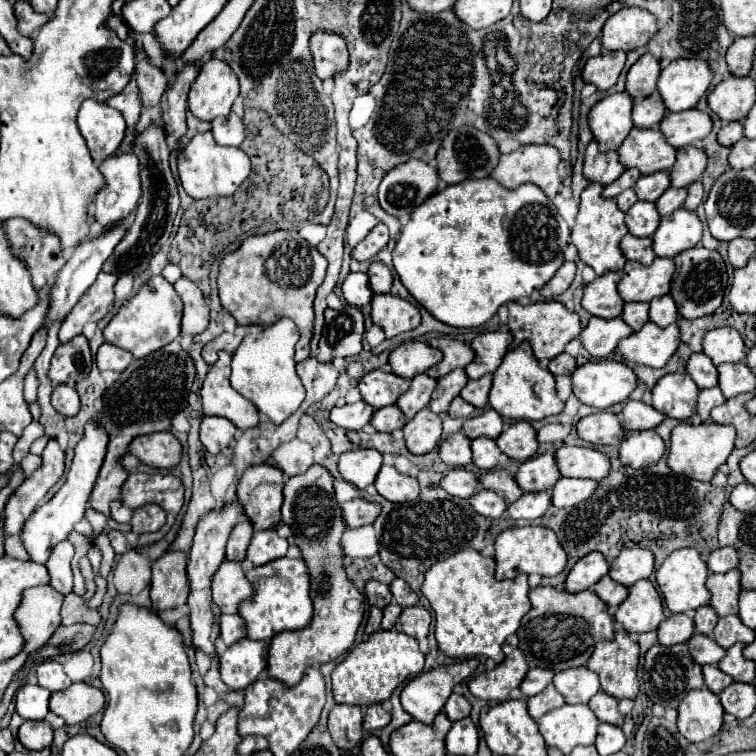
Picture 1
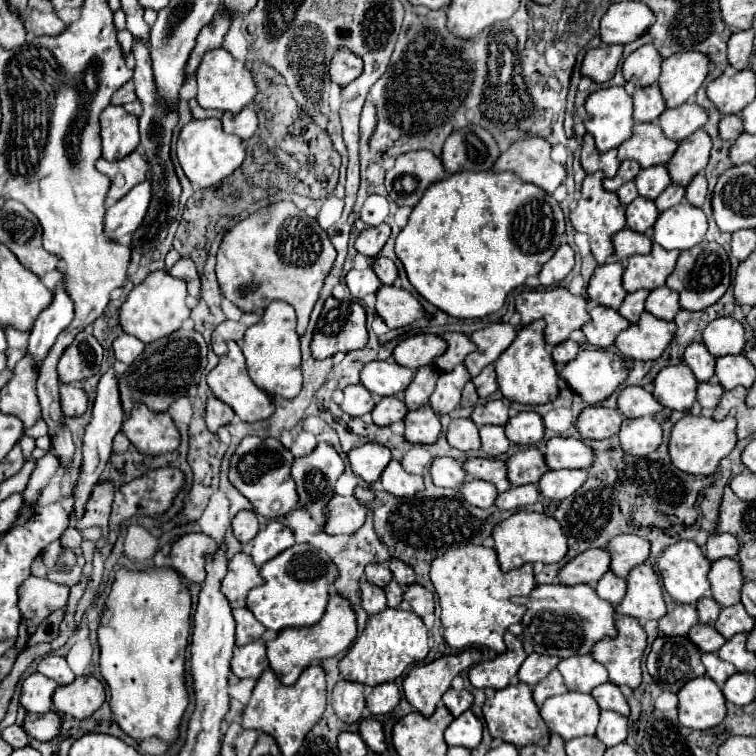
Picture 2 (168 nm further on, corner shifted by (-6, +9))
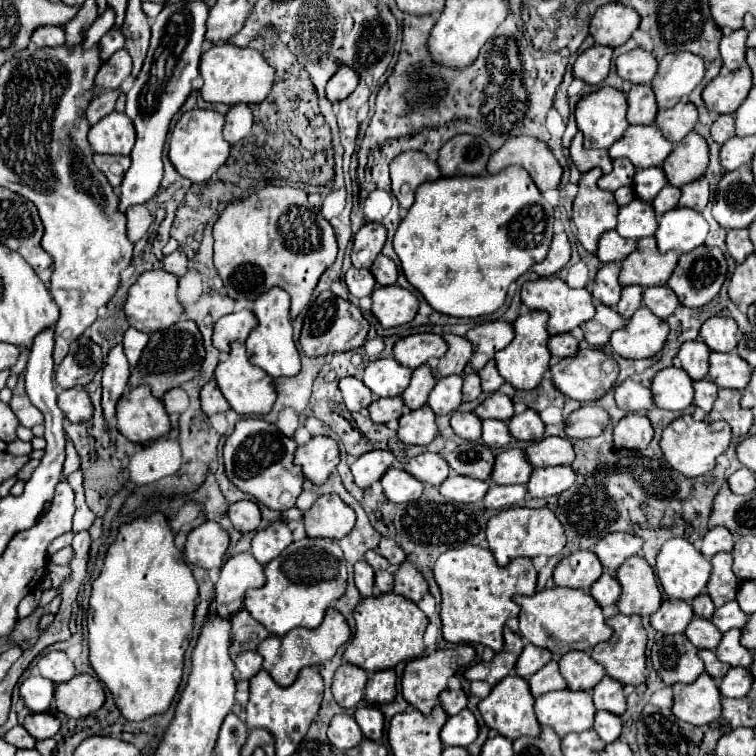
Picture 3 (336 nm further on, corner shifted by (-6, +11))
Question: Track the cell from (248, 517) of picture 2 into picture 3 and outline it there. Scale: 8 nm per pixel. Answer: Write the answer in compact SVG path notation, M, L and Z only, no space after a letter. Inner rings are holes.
M240 500L230 504L228 508L228 518L234 524L236 530L240 532L252 532L260 524L260 510L254 502L250 500Z

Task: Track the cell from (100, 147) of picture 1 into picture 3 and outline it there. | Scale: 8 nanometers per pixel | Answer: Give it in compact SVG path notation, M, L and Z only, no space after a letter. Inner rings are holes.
M112 112L94 124L88 132L88 140L92 150L98 154L122 154L128 156L134 144L136 132L132 128L132 120L122 112Z

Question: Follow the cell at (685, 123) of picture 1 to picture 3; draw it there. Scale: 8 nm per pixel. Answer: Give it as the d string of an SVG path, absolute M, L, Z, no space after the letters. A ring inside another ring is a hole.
M680 102L674 108L660 110L654 124L660 128L662 136L666 140L672 140L672 144L678 144L688 132L692 132L694 124L698 120L696 106L692 102Z

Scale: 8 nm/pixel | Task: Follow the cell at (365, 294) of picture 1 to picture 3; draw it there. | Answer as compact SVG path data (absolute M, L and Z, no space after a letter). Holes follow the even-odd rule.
M352 266L352 268L346 272L344 280L346 280L346 286L348 286L350 294L356 296L356 298L370 296L372 290L376 288L376 280L374 280L372 272L370 272L370 270L364 270L364 268L354 268L354 266Z

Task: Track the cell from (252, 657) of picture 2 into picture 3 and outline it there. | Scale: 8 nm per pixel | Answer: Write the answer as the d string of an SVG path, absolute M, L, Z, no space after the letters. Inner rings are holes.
M240 652L234 658L234 680L250 680L262 668L262 656L258 652Z

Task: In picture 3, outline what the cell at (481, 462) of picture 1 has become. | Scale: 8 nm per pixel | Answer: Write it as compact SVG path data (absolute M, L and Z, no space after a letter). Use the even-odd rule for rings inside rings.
M482 420L482 440L490 448L504 448L510 444L512 436L504 420Z

